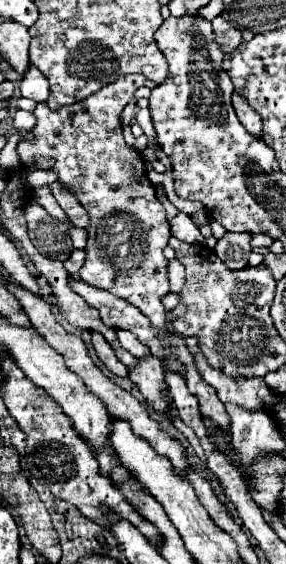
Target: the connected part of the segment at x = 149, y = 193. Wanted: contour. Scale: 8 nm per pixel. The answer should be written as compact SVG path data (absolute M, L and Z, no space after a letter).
M126 75L120 77L116 83L102 87L100 91L88 95L88 99L80 99L72 103L72 107L62 107L60 111L52 111L46 103L38 103L32 115L36 117L36 127L32 129L32 139L22 139L16 147L20 161L26 167L32 167L34 157L50 157L54 159L52 173L58 175L58 181L68 187L76 195L76 199L84 205L90 217L88 243L86 243L86 261L78 273L78 277L92 285L110 291L112 295L132 303L138 307L150 321L152 327L158 331L168 329L168 313L162 305L162 297L170 291L168 289L168 259L164 257L164 247L170 239L170 223L166 219L166 211L156 197L156 189L146 175L144 159L138 151L126 145L122 137L120 113L126 103L132 99L134 91L146 83L144 75Z

